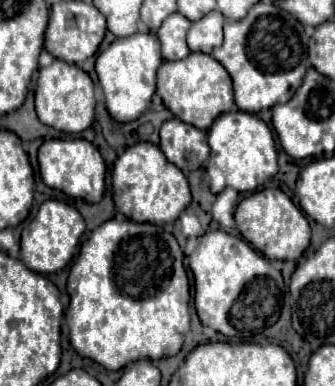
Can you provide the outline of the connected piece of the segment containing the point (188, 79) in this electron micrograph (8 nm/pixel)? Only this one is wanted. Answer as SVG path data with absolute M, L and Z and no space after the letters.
M192 52L184 60L176 62L162 62L158 68L158 96L178 120L184 120L200 130L208 130L216 116L234 108L232 80L226 68L202 52Z

